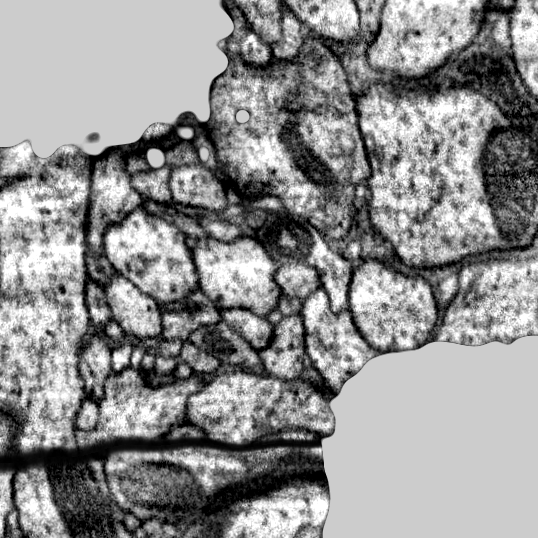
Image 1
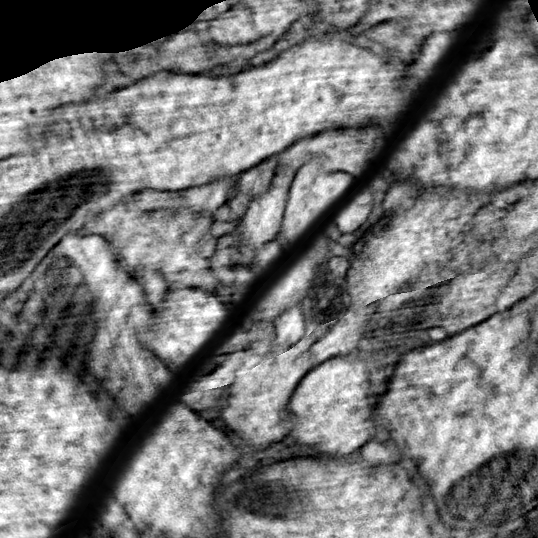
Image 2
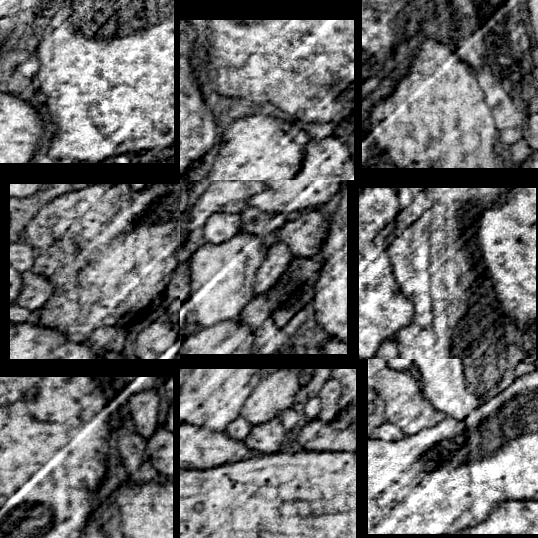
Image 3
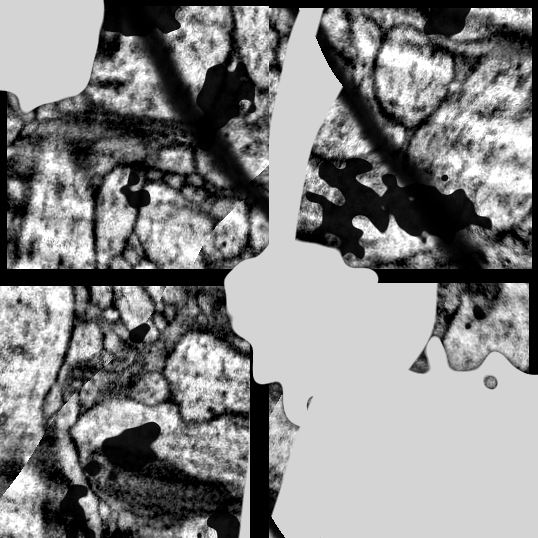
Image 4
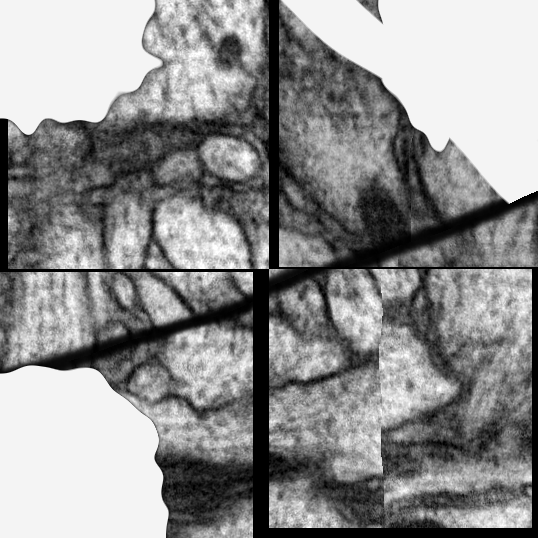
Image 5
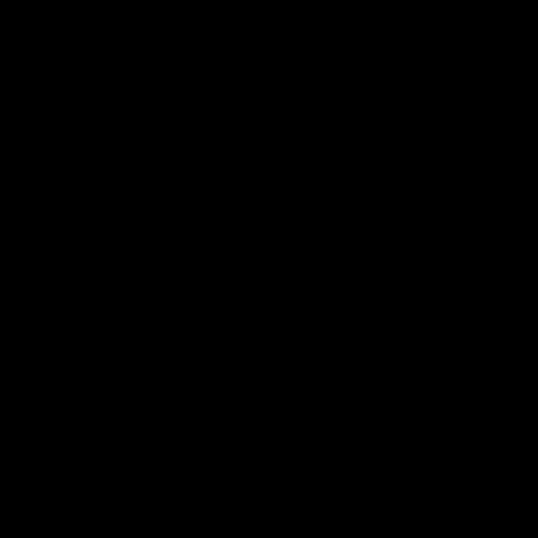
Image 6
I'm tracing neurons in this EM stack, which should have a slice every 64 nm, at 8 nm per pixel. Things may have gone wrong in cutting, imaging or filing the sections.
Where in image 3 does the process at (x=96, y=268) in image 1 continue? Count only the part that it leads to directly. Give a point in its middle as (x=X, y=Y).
(x=239, y=429)

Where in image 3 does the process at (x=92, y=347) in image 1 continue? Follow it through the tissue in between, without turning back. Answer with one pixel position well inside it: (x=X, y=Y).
(x=346, y=432)

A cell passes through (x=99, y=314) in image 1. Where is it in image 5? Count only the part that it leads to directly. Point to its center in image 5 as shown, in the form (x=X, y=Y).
(x=124, y=292)

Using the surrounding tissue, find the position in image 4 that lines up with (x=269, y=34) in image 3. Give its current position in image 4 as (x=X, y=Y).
(x=519, y=102)

